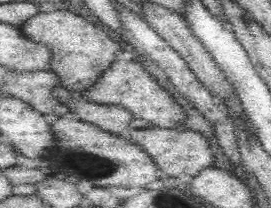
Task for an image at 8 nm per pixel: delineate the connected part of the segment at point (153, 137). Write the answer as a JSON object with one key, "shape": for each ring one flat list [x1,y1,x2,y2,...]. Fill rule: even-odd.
{"shape":[[137,118,130,124,130,128,125,130,123,135,140,143,140,146,144,147,154,157,167,176,178,177,180,174,185,174,195,178,204,170,214,167,216,152,214,152,212,140,196,130,186,128,171,129,143,118]]}

